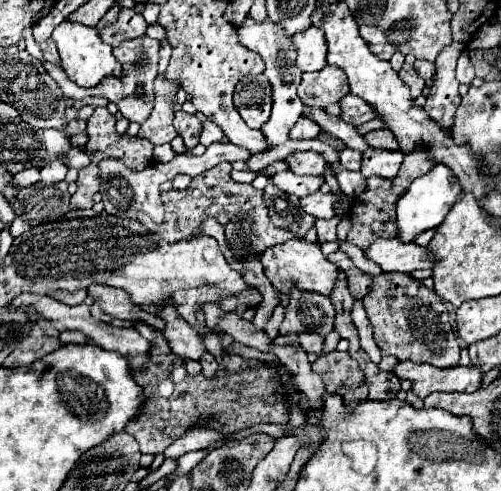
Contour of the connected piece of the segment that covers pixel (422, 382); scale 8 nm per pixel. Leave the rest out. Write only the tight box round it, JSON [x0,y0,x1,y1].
[395,361,483,399]

